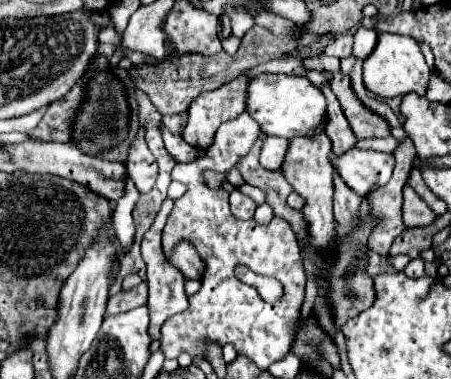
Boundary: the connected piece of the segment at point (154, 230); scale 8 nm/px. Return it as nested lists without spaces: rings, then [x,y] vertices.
[[[166,199],[154,225],[150,227],[150,231],[146,231],[144,235],[144,241],[142,241],[142,257],[146,261],[146,267],[148,267],[148,287],[150,287],[150,295],[148,295],[148,311],[150,311],[150,327],[148,327],[148,335],[152,335],[152,341],[156,341],[160,337],[160,327],[162,323],[170,317],[170,315],[176,315],[176,313],[182,313],[186,307],[188,307],[188,297],[184,293],[184,276],[181,271],[178,271],[176,267],[172,267],[164,253],[162,253],[162,247],[160,247],[160,237],[162,237],[162,229],[166,225],[166,219],[170,215],[174,207],[174,201],[172,199]]]

